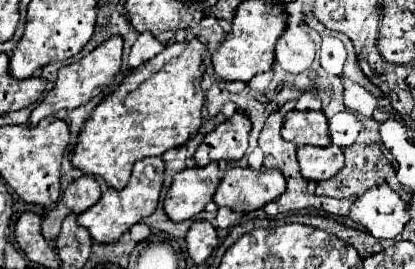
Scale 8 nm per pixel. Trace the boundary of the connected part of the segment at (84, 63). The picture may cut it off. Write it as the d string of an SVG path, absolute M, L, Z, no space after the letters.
M114 35L110 37L108 41L104 41L100 47L96 47L94 51L90 51L86 57L82 57L80 61L76 63L70 63L66 67L62 67L58 71L58 81L54 85L54 89L38 103L38 107L32 111L30 115L30 123L32 127L48 117L48 115L56 115L58 111L68 111L68 109L74 109L74 107L80 107L84 105L86 101L90 101L92 97L104 93L112 83L114 79L118 77L120 73L120 67L122 67L122 37L120 35Z

